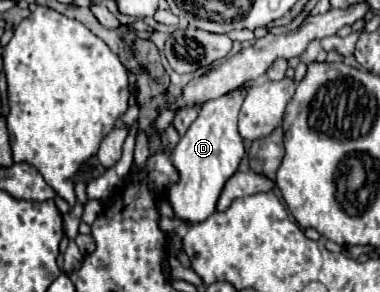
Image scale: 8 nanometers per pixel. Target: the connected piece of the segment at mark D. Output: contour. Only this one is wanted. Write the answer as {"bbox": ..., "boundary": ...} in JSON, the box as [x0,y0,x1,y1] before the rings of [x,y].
{"bbox":[168,89,244,223],"boundary":[[[236,89],[228,95],[212,99],[200,107],[198,119],[190,125],[186,135],[172,151],[172,165],[178,171],[178,181],[168,187],[168,201],[174,209],[174,217],[186,223],[200,223],[216,211],[218,197],[224,183],[236,173],[244,155],[244,141],[238,133],[238,113],[244,99],[244,91]]]}

